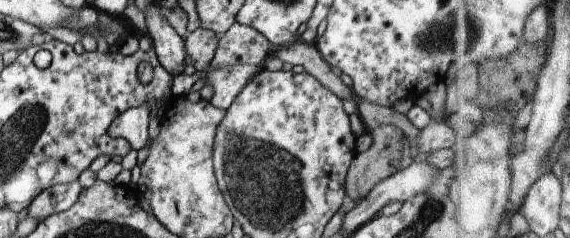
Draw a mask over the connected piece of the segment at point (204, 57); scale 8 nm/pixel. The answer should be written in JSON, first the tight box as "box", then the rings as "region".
{"box":[184,26,219,70],"region":[[[200,26],[187,34],[184,37],[184,42],[187,50],[185,65],[193,64],[196,70],[203,70],[215,58],[219,38],[213,30]]]}

